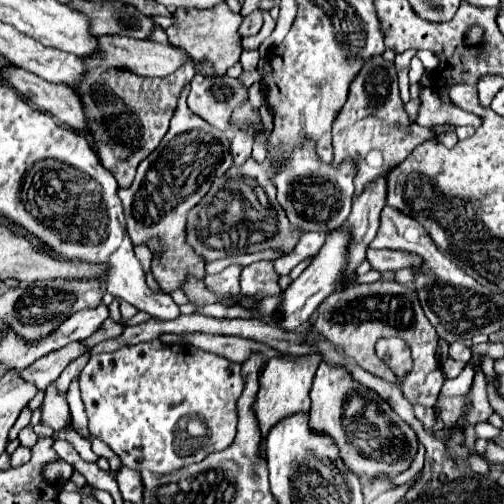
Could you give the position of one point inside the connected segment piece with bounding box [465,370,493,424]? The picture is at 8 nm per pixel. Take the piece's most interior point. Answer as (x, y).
(480, 409)

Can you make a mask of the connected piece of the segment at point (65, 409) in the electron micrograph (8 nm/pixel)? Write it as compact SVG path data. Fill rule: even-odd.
M55 382L45 390L45 400L41 404L41 424L53 428L55 432L71 428L69 404L65 400L65 394L55 388Z

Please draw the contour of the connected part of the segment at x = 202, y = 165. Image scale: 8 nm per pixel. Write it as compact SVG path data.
M185 86L175 116L171 120L171 128L161 140L161 144L139 164L137 176L129 188L119 188L119 198L125 208L127 230L131 234L133 244L147 244L151 236L159 236L163 240L163 248L167 250L161 260L153 260L153 274L159 276L159 284L164 293L170 294L183 284L187 274L197 278L205 276L205 260L203 256L195 256L193 248L185 240L185 224L187 212L199 204L205 192L211 188L217 176L223 176L231 164L231 146L227 132L219 132L211 128L205 120L195 116L185 98L189 94L189 86Z

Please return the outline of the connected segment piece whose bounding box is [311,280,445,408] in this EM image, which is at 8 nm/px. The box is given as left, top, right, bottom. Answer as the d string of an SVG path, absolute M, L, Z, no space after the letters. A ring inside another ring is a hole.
M393 280L373 282L373 284L347 284L343 288L337 288L319 308L315 310L311 318L311 328L327 338L335 348L343 350L345 356L353 358L363 370L381 376L387 382L397 384L403 390L403 396L415 406L429 406L433 408L439 396L439 390L445 382L445 376L441 372L439 360L435 358L437 352L437 332L423 314L423 308L417 300L415 290L405 290L401 284ZM381 338L403 338L411 346L413 354L413 370L405 376L405 380L399 380L389 366L377 358L375 354L375 342Z

